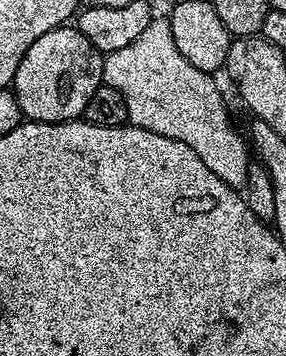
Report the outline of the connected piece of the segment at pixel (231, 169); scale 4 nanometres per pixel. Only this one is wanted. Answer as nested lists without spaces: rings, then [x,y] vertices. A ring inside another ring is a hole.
[[[167,16],[152,17],[149,28],[145,28],[133,44],[117,48],[117,52],[106,55],[103,60],[103,82],[125,96],[130,125],[157,132],[157,136],[169,136],[169,140],[181,140],[181,144],[201,156],[213,176],[221,176],[225,184],[243,188],[247,185],[249,146],[235,131],[215,80],[212,75],[201,72],[201,68],[193,68],[193,64],[181,56]]]

